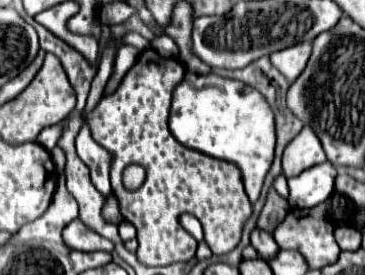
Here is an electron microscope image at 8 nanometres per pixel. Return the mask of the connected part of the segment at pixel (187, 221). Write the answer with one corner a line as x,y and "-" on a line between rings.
183,215
179,221
181,221
183,229
195,237
195,241
203,241
203,229
201,229
201,223
199,223
193,215

